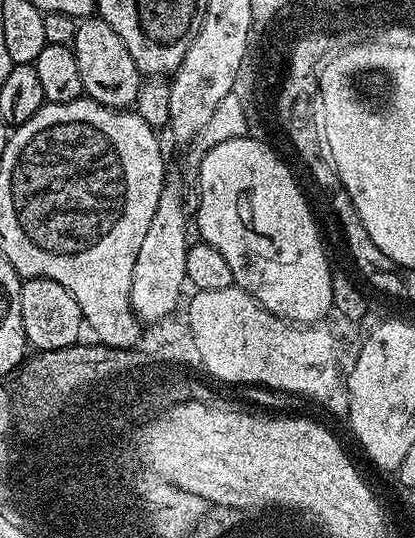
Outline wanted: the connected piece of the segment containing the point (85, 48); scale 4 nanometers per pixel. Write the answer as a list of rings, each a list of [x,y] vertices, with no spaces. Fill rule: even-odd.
[[[99,16],[80,19],[72,47],[75,61],[79,64],[79,77],[83,80],[83,88],[88,97],[112,110],[124,110],[134,105],[143,75],[131,52],[127,52],[127,44],[119,40],[119,32],[115,32],[111,24]]]

